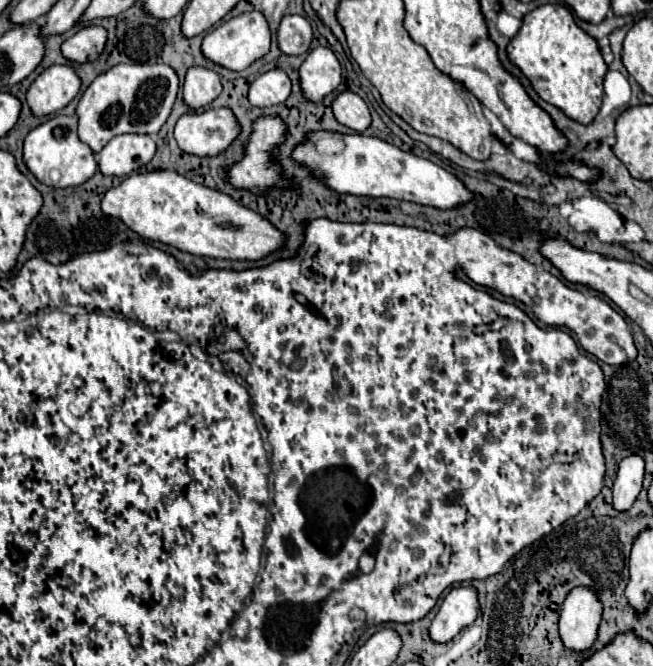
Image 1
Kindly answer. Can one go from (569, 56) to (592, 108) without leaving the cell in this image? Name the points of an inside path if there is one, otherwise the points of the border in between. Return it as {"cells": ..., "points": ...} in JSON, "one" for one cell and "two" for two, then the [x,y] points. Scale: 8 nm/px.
{"cells":"one","points":[[568,80]]}

